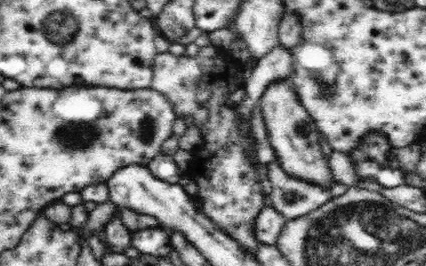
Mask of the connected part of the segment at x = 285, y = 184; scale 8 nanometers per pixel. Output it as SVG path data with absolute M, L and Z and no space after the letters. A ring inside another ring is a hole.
M277 162L266 163L266 167L273 187L270 193L272 207L288 220L301 217L333 199L329 189L320 189L317 185L293 180Z

